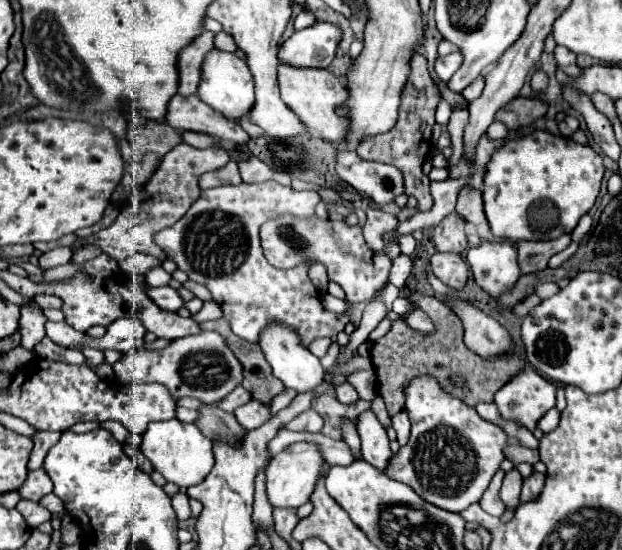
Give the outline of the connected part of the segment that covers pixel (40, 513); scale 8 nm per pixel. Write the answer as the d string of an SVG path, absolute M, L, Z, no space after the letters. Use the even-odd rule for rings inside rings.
M20 500L16 508L20 510L20 514L24 514L24 518L28 518L30 528L36 528L42 522L52 518L52 514L46 508L42 508L38 502L34 502L34 500Z

